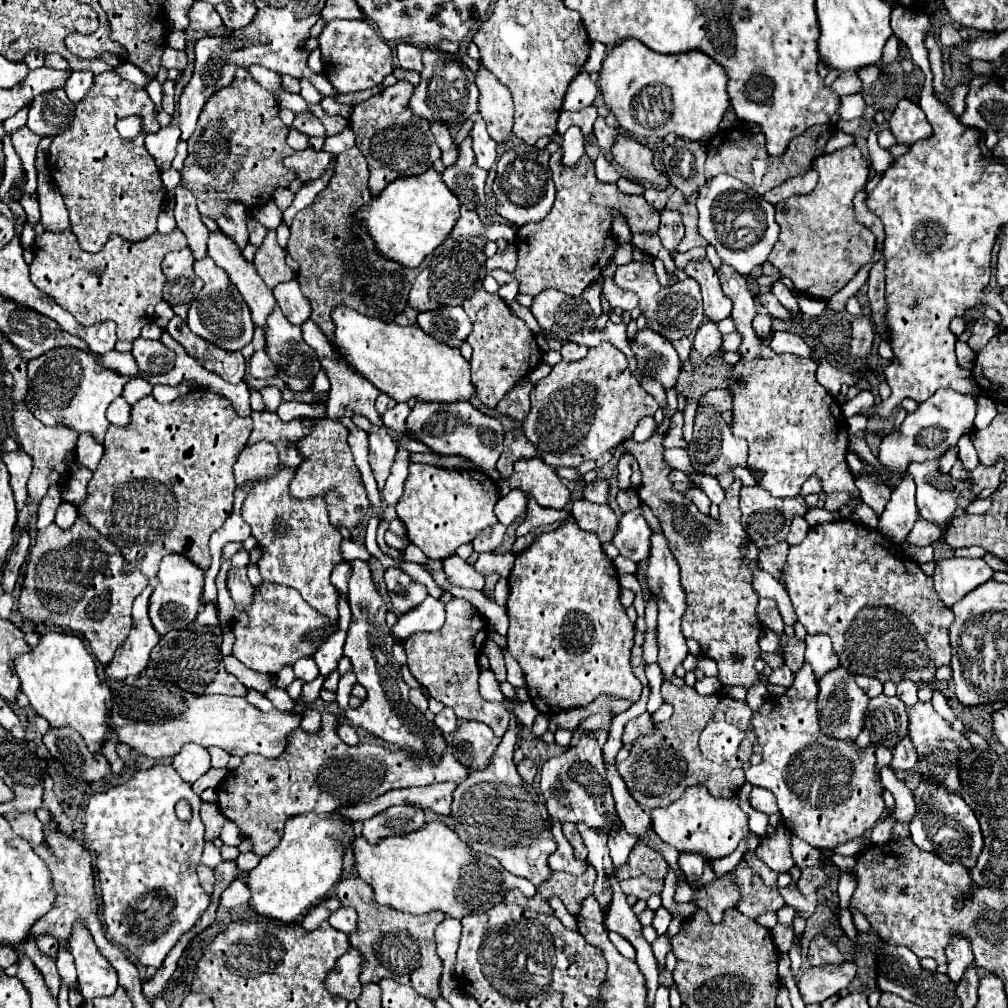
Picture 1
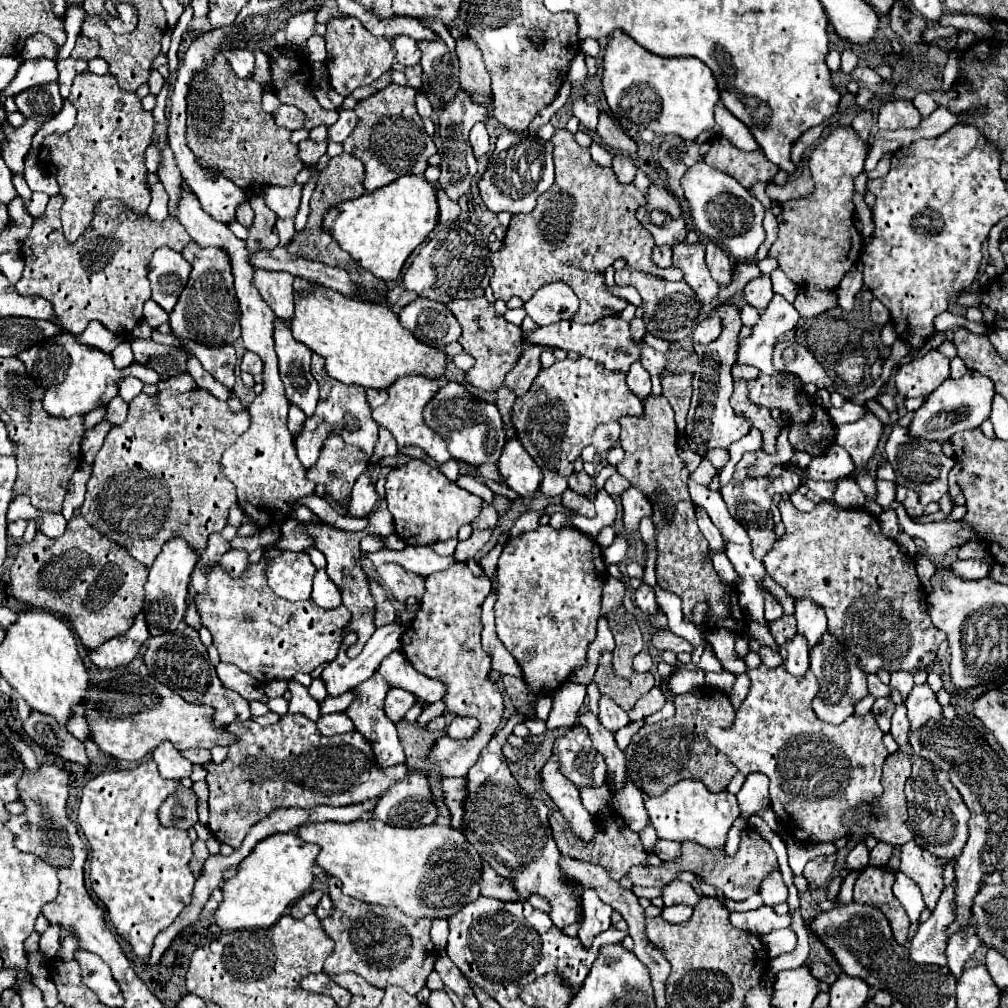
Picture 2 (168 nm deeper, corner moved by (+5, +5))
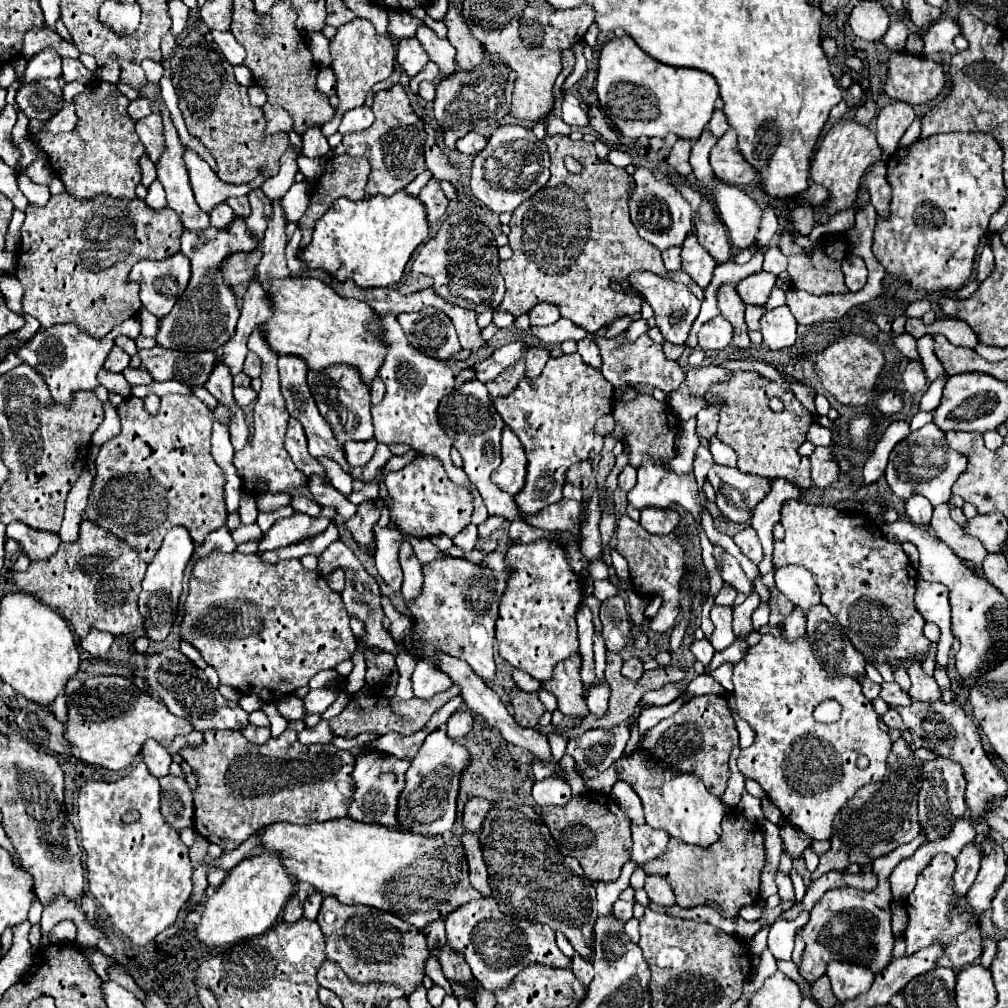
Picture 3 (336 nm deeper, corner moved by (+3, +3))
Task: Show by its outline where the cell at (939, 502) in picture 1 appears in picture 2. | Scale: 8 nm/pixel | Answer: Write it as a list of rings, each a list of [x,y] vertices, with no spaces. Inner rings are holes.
[[[894,425],[886,443],[886,455],[896,473],[896,483],[914,489],[924,505],[938,501],[948,491],[948,473],[954,467],[954,459],[942,453],[942,443],[926,441],[922,437],[912,437],[904,427]]]

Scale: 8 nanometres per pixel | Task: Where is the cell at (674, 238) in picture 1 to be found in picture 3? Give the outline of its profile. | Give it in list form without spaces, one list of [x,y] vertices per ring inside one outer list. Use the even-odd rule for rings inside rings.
[[[636,169],[632,177],[636,181],[636,189],[630,195],[630,215],[632,215],[632,223],[636,225],[640,237],[656,245],[660,251],[668,247],[682,247],[686,235],[692,229],[690,225],[692,211],[686,199],[680,195],[680,191],[674,189],[674,185],[656,181],[648,169]]]

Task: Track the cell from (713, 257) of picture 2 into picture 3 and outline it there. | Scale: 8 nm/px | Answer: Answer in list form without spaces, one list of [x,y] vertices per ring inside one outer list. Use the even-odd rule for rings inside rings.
[[[702,199],[700,215],[696,219],[696,235],[700,245],[718,261],[726,263],[730,261],[730,243],[726,237],[726,227],[716,217],[716,211],[708,199]]]

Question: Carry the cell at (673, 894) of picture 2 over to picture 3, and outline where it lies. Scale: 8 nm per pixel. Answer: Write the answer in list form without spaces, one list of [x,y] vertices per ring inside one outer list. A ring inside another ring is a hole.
[[[650,875],[650,877],[646,877],[644,891],[648,893],[650,901],[656,903],[656,905],[666,907],[666,905],[674,905],[674,903],[676,903],[672,887],[670,887],[662,877],[658,877],[658,875]]]

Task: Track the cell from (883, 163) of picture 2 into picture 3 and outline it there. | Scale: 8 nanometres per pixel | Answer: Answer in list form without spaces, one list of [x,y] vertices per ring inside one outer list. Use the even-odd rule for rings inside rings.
[[[880,161],[872,165],[872,169],[866,175],[866,185],[872,197],[872,205],[878,213],[890,213],[890,185],[886,181],[886,163]]]

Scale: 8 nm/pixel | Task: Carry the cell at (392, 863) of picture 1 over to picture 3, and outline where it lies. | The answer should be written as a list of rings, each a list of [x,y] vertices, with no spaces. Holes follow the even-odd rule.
[[[342,817],[326,823],[310,823],[310,827],[272,823],[260,839],[264,849],[280,853],[290,875],[314,885],[322,895],[334,895],[346,905],[360,903],[390,911],[418,929],[480,897],[470,885],[464,847],[456,835],[422,837],[418,833],[394,831],[376,823],[366,825]]]

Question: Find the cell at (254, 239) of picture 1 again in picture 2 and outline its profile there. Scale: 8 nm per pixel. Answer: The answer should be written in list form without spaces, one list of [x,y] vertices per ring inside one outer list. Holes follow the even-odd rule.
[[[244,201],[244,203],[240,203],[240,205],[236,207],[236,219],[238,219],[244,227],[252,225],[252,217],[254,217],[254,213],[252,213],[252,207],[250,207],[248,201]]]

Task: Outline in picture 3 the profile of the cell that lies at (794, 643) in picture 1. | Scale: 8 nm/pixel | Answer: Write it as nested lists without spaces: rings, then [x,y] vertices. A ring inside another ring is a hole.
[[[772,587],[772,589],[774,589],[774,591],[772,591],[772,597],[770,597],[771,613],[768,624],[771,627],[780,627],[780,629],[782,629],[784,619],[792,615],[794,605],[792,605],[776,587]]]

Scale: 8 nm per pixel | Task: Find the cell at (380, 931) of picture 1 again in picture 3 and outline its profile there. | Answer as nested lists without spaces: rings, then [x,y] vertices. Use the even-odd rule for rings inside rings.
[[[324,897],[316,921],[326,937],[326,959],[340,965],[342,971],[356,983],[394,983],[396,987],[402,987],[406,995],[422,985],[424,965],[430,951],[426,935],[418,927],[390,915],[388,911],[344,905],[330,897]]]

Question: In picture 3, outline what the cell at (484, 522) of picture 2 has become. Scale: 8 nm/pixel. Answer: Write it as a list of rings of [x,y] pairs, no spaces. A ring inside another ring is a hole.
[[[382,315],[376,323],[378,327],[384,327],[384,335],[386,335],[386,343],[390,347],[390,353],[384,359],[384,365],[380,367],[380,379],[386,385],[386,395],[382,399],[380,405],[372,407],[372,419],[374,419],[374,433],[380,433],[380,441],[384,441],[386,445],[390,443],[406,443],[410,447],[414,447],[417,453],[434,455],[446,469],[448,477],[452,483],[458,483],[460,487],[466,487],[472,497],[474,497],[474,515],[472,515],[472,523],[480,525],[488,519],[488,511],[486,505],[482,501],[482,497],[478,495],[476,487],[470,483],[468,475],[454,467],[454,463],[450,461],[450,449],[452,449],[452,441],[450,437],[442,431],[442,427],[438,425],[438,403],[442,399],[442,395],[448,395],[454,389],[454,373],[452,369],[446,365],[446,361],[434,359],[422,351],[416,351],[416,347],[412,347],[402,331],[402,327],[398,325],[394,315]]]

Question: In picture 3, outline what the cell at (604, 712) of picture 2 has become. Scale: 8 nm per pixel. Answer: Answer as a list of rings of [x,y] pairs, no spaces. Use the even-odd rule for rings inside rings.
[[[606,681],[596,687],[590,687],[588,695],[586,695],[586,703],[588,703],[590,713],[596,717],[604,717],[608,711],[608,699],[610,699],[610,687]]]

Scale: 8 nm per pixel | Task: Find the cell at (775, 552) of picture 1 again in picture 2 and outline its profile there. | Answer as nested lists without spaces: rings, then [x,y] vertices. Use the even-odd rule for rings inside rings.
[[[752,527],[752,529],[748,529],[748,537],[752,541],[752,553],[760,561],[764,559],[764,555],[772,549],[772,545],[776,541],[776,535],[774,535],[772,529],[756,529],[756,527]]]

